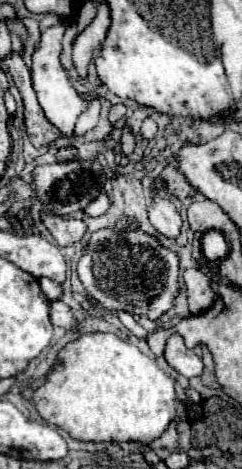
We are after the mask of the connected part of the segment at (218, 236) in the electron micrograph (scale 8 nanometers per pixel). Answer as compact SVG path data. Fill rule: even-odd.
M210 230L204 233L202 237L202 253L208 261L218 261L226 257L226 241L222 237L222 233L216 230Z

